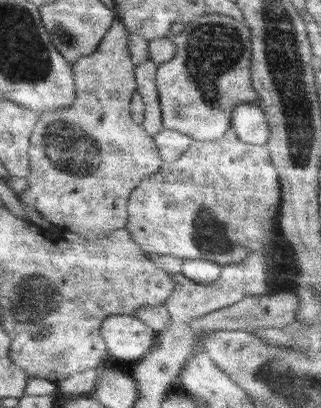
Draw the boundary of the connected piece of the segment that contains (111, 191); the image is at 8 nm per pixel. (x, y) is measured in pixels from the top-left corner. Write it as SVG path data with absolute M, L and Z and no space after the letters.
M116 19L108 33L104 36L104 39L100 41L96 51L90 55L80 57L76 63L71 64L71 70L74 78L74 85L76 90L76 99L72 103L71 107L58 109L54 112L47 112L39 114L39 121L36 123L34 130L29 140L30 148L29 160L30 160L30 174L26 178L27 187L19 195L20 199L30 205L34 205L38 213L47 219L50 223L54 224L59 229L59 232L72 231L80 237L84 237L86 240L97 239L97 237L104 236L110 231L117 230L118 228L124 228L126 221L128 221L127 203L130 197L130 192L142 182L148 175L155 173L162 167L164 160L159 154L159 150L155 145L155 142L150 138L141 127L136 124L130 116L130 99L134 95L134 91L137 90L137 83L135 81L135 65L129 56L128 51L128 32L124 29L124 25L120 19Z

